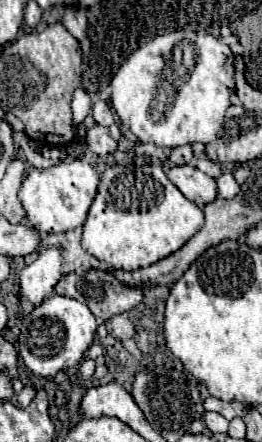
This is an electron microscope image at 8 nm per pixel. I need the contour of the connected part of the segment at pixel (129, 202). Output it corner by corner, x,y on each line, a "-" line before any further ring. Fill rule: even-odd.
111,165
83,225
83,249
107,267
135,271
175,253
201,225
203,209
167,179
161,165

